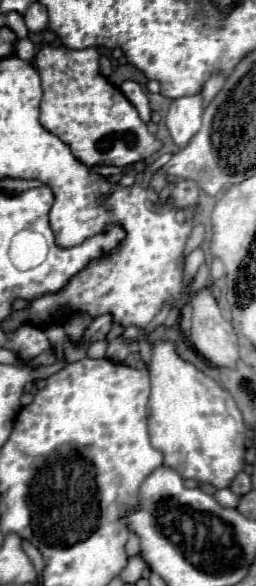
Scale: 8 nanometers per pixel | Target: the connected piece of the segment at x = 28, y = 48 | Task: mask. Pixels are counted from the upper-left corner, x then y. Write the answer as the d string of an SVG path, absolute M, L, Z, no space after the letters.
M26 38L26 40L20 40L18 42L18 48L16 48L16 52L18 52L18 56L22 58L22 60L26 60L26 62L32 62L34 60L34 44Z

